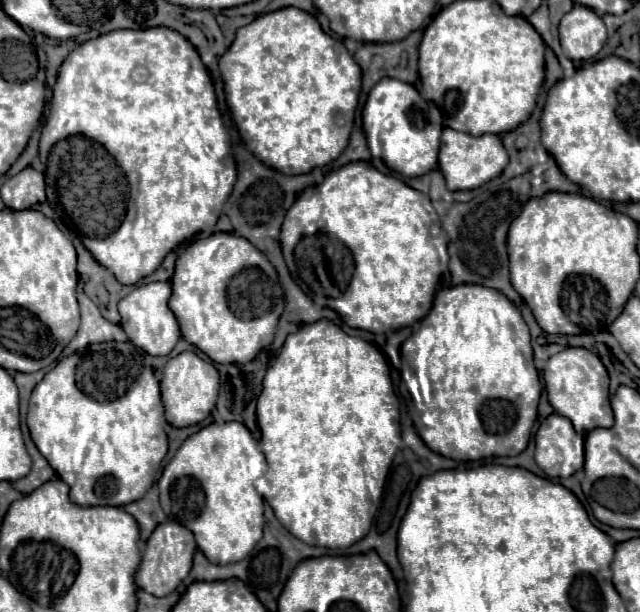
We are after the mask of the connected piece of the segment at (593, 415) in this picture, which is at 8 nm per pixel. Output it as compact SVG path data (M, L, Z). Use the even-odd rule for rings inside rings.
M567 347L549 357L543 369L545 391L557 415L567 417L579 435L587 435L597 427L609 429L613 425L613 411L609 401L609 373L601 359L585 347Z

